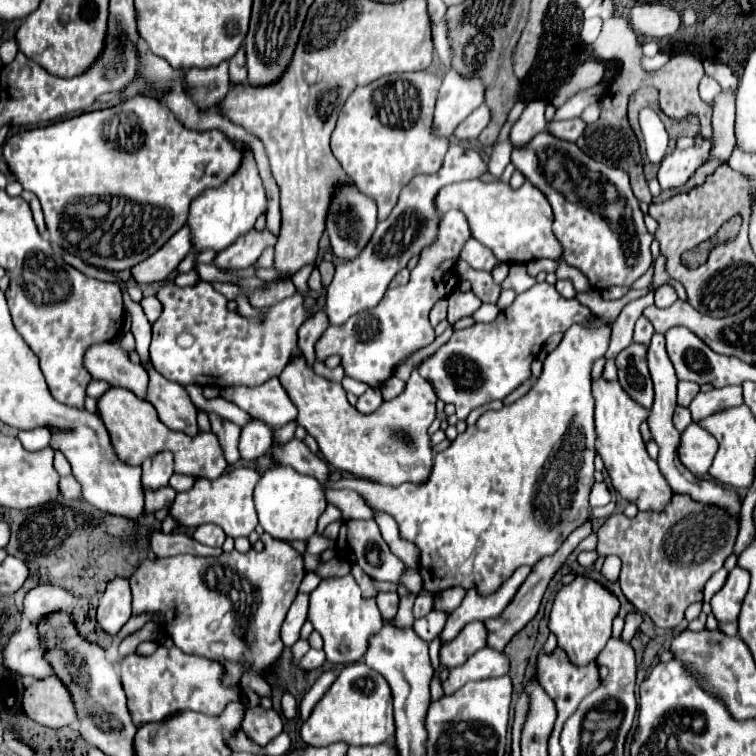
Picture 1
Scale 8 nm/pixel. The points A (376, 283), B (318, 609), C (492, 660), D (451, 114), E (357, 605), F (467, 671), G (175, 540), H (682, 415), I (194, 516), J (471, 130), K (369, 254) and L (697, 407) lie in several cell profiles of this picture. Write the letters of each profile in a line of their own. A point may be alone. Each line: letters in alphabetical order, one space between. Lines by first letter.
A K
B E
C F
D
G
H
I
J
L

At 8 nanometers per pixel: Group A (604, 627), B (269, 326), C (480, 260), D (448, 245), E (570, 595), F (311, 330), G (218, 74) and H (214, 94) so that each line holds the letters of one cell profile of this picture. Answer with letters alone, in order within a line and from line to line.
A E
B
C
D
F
G H

